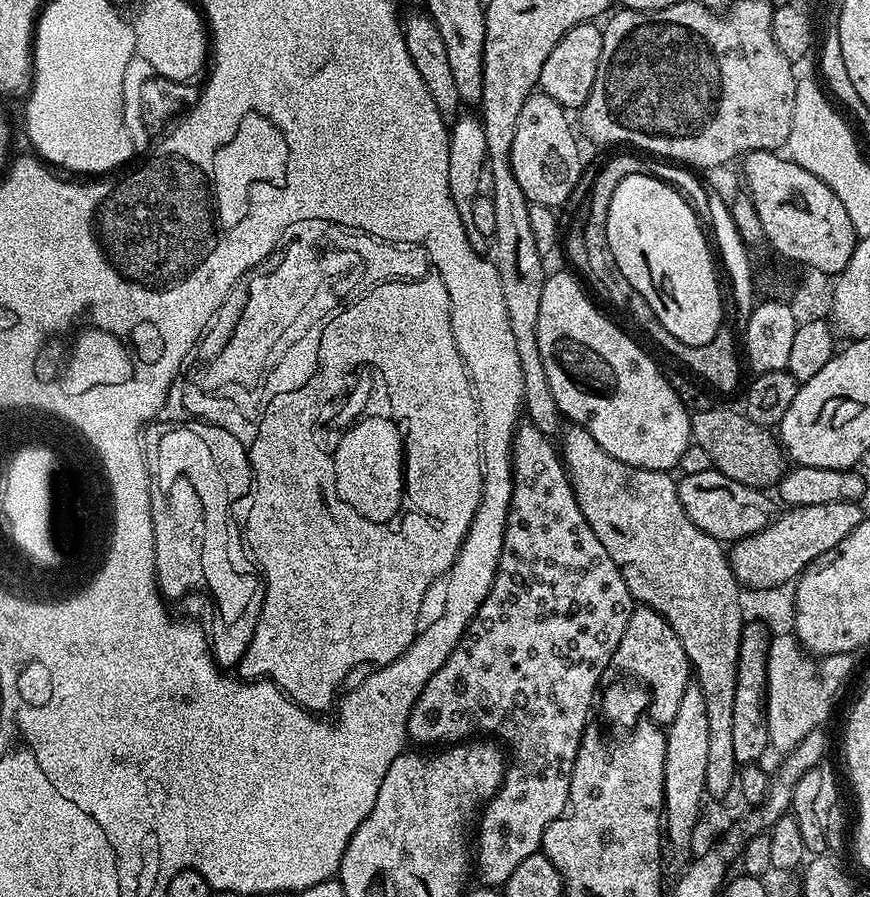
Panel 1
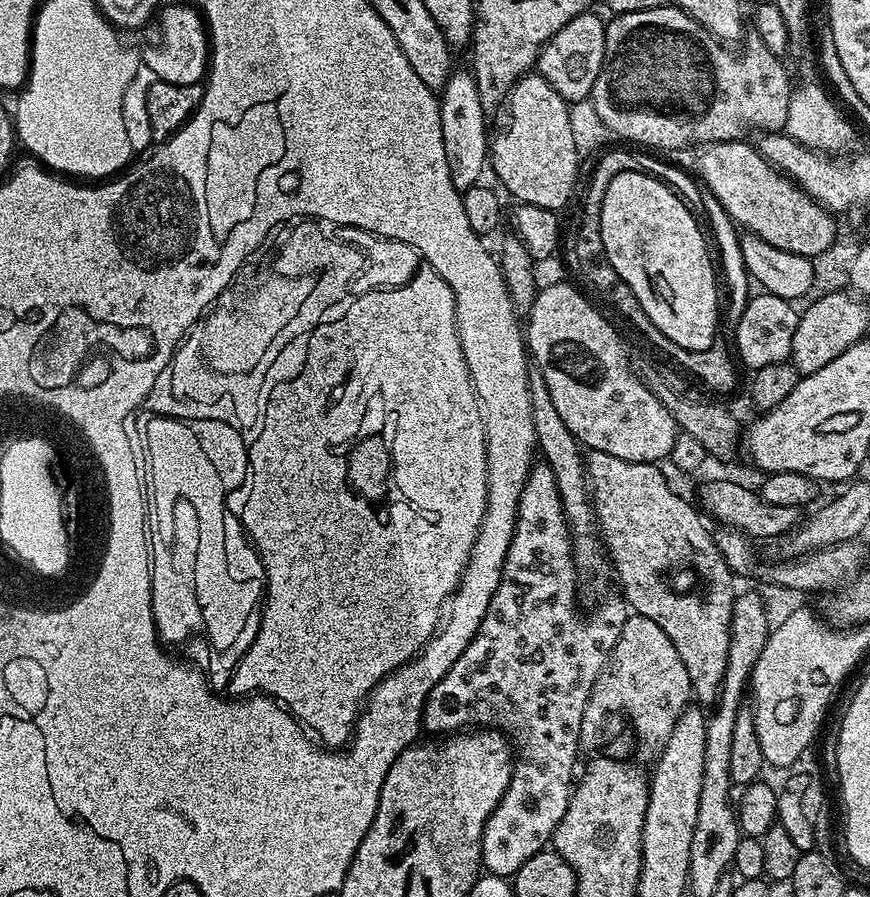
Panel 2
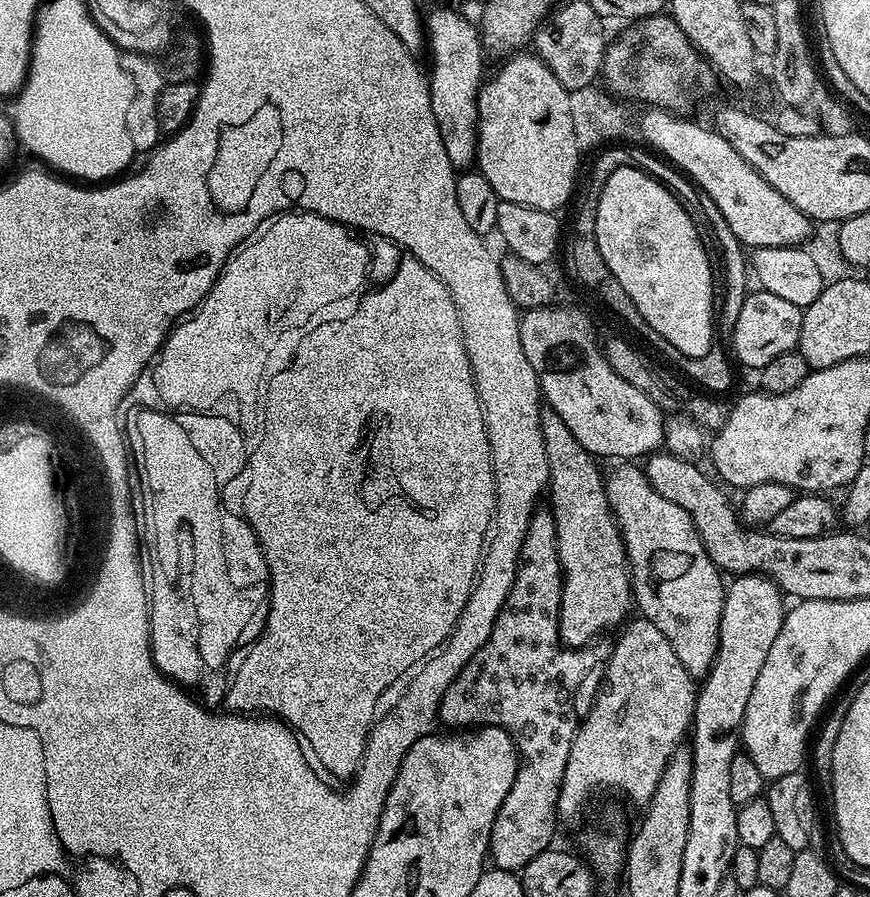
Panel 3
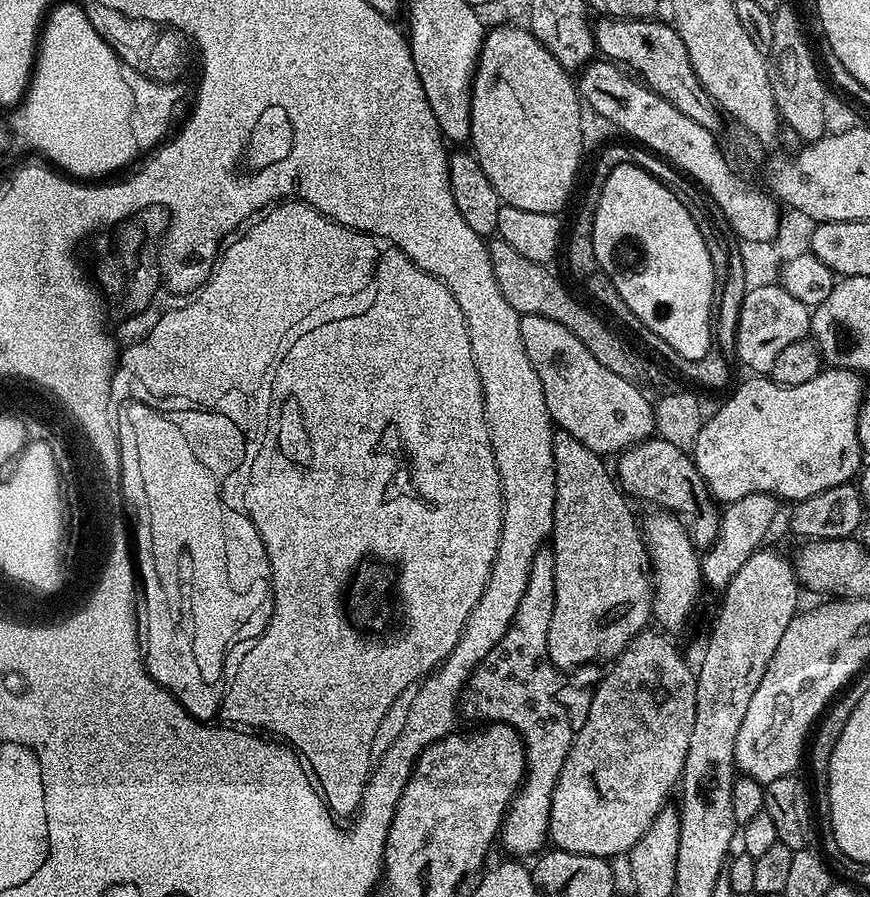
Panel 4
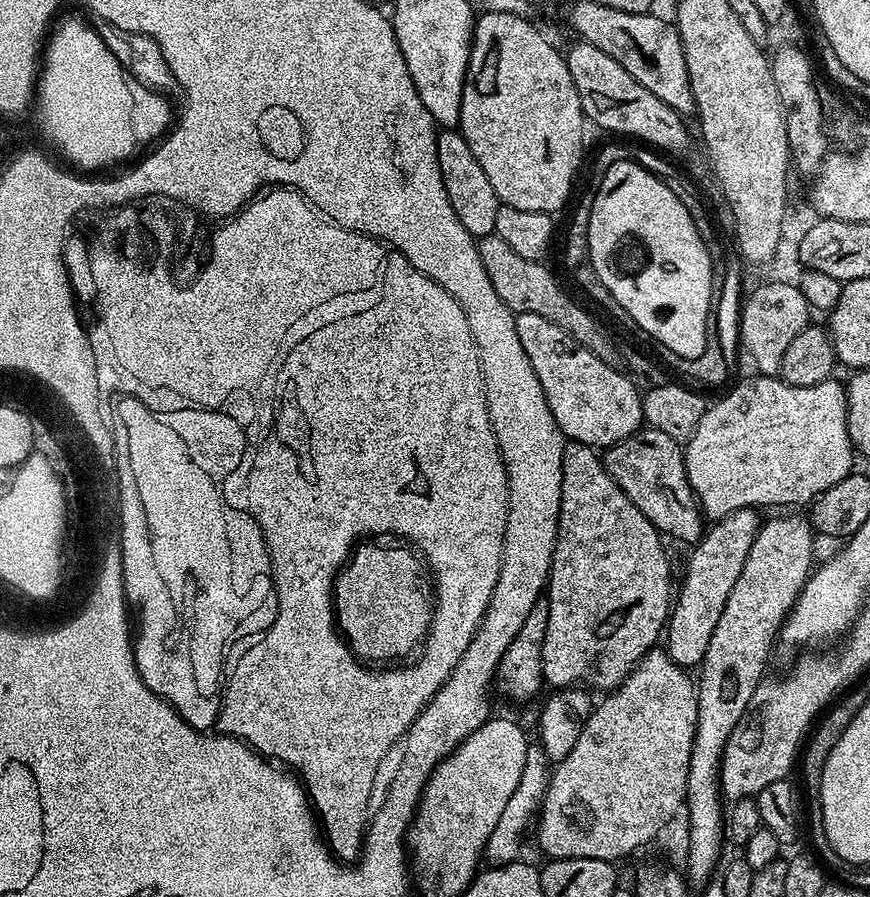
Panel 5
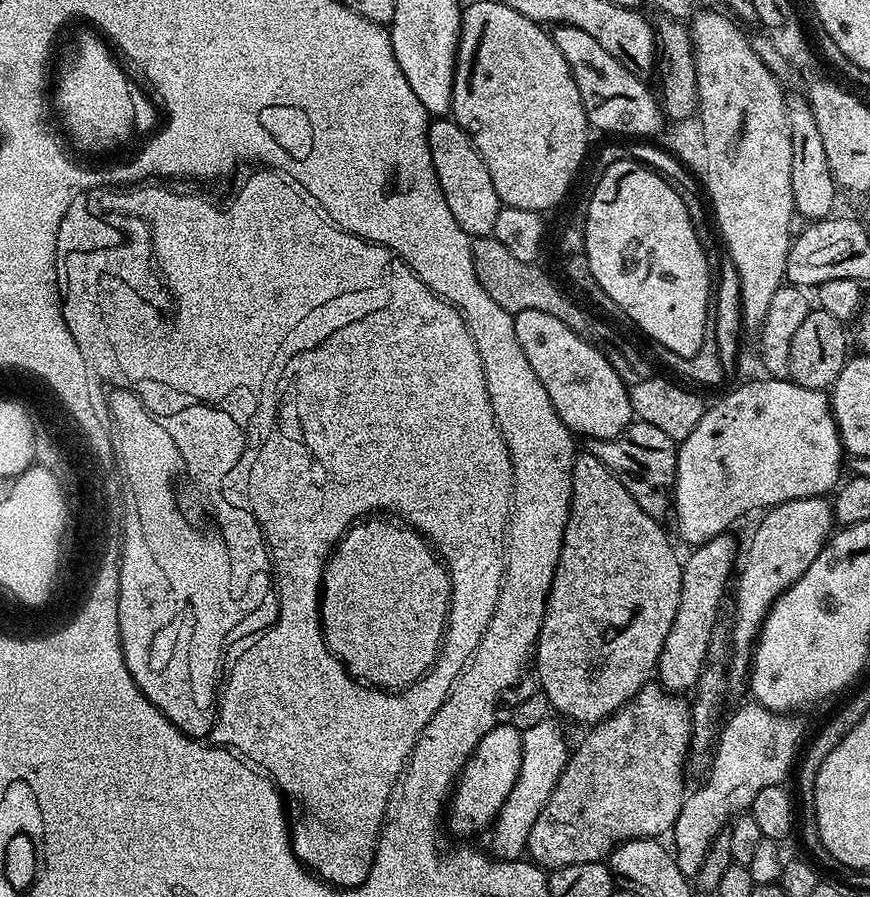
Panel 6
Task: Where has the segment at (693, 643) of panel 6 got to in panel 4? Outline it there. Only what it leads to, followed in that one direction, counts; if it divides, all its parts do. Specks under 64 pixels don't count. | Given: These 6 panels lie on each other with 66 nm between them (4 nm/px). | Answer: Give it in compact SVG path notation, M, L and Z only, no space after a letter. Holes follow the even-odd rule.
M746 494L746 498L738 498L730 502L720 513L720 529L714 538L714 542L703 553L700 562L700 573L704 575L705 585L710 589L717 588L723 590L746 566L746 558L750 558L752 553L757 551L758 546L764 540L764 535L772 528L772 523L776 520L776 515L782 507L781 501L770 494Z

